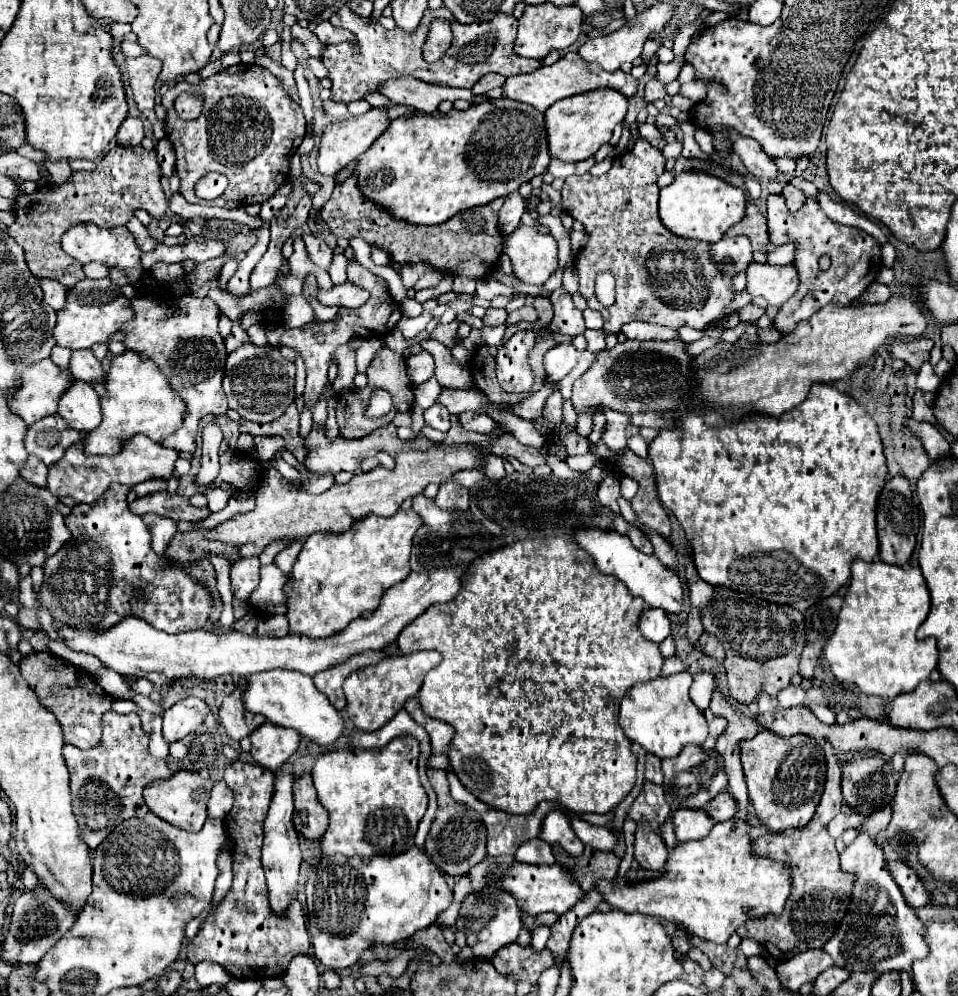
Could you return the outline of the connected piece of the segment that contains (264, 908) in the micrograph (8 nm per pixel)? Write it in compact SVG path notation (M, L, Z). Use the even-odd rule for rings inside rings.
M235 760L225 770L225 782L235 794L235 804L225 818L227 834L233 844L233 886L225 900L213 910L213 914L205 918L197 936L189 942L187 958L191 964L213 960L235 978L263 980L281 976L293 956L309 952L311 938L300 902L291 906L285 918L277 918L269 910L267 902L265 876L261 870L261 846L265 814L275 792L275 772L245 760Z

